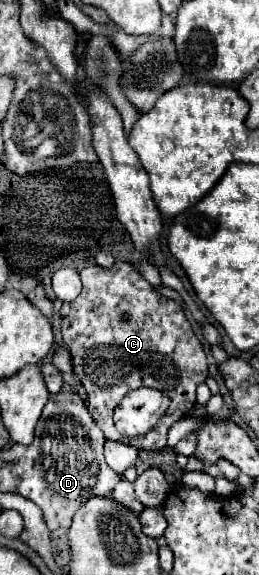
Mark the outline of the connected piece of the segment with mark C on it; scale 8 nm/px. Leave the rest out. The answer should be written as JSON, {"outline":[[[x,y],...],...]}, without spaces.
{"outline":[[[116,262],[112,268],[88,266],[80,270],[80,280],[82,280],[82,292],[78,294],[78,298],[70,302],[70,314],[62,318],[62,338],[70,350],[70,356],[74,362],[74,374],[84,386],[88,412],[94,418],[96,426],[106,434],[106,438],[122,442],[124,438],[114,428],[114,422],[112,422],[112,414],[118,402],[130,390],[136,390],[140,386],[162,390],[172,400],[170,410],[174,410],[174,416],[164,414],[162,420],[156,424],[154,432],[142,436],[138,442],[132,442],[132,440],[128,442],[128,444],[134,444],[138,450],[162,450],[166,446],[168,428],[174,422],[178,422],[196,404],[196,386],[202,384],[208,376],[206,352],[202,350],[202,344],[196,338],[194,328],[184,316],[180,304],[160,296],[154,290],[154,286],[148,284],[130,264]]]}

